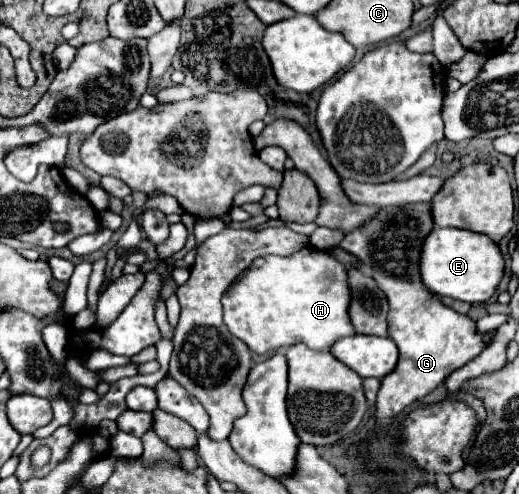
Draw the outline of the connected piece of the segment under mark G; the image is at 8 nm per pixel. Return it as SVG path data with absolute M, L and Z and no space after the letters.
M408 204L404 208L382 208L378 216L362 230L354 230L338 244L342 250L362 260L364 270L372 270L372 278L388 298L388 336L396 342L400 358L396 368L380 382L376 398L376 426L392 424L400 410L422 400L436 390L460 366L474 360L486 350L488 332L478 332L476 322L446 308L440 300L432 298L420 282L418 258L422 240L432 230L430 204Z

